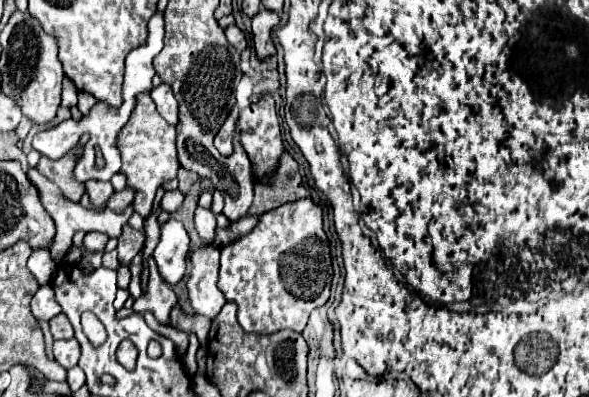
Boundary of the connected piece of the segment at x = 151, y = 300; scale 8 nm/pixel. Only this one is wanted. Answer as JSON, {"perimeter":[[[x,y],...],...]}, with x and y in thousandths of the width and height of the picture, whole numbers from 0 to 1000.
{"perimeter":[[[260,647],[253,652],[253,713],[250,713],[250,738],[243,748],[236,748],[226,763],[226,783],[229,788],[243,788],[243,783],[260,783],[263,804],[270,814],[287,814],[287,788],[290,778],[301,768],[301,743],[297,733],[277,708],[277,698],[267,683],[267,668],[260,657]]]}

